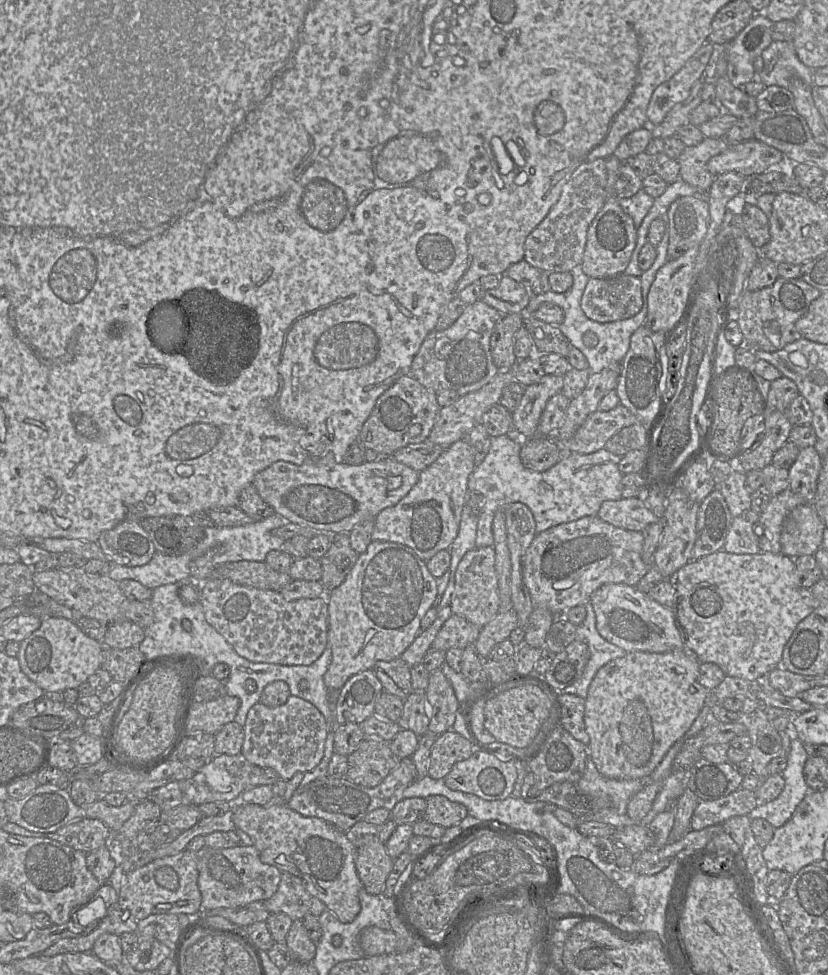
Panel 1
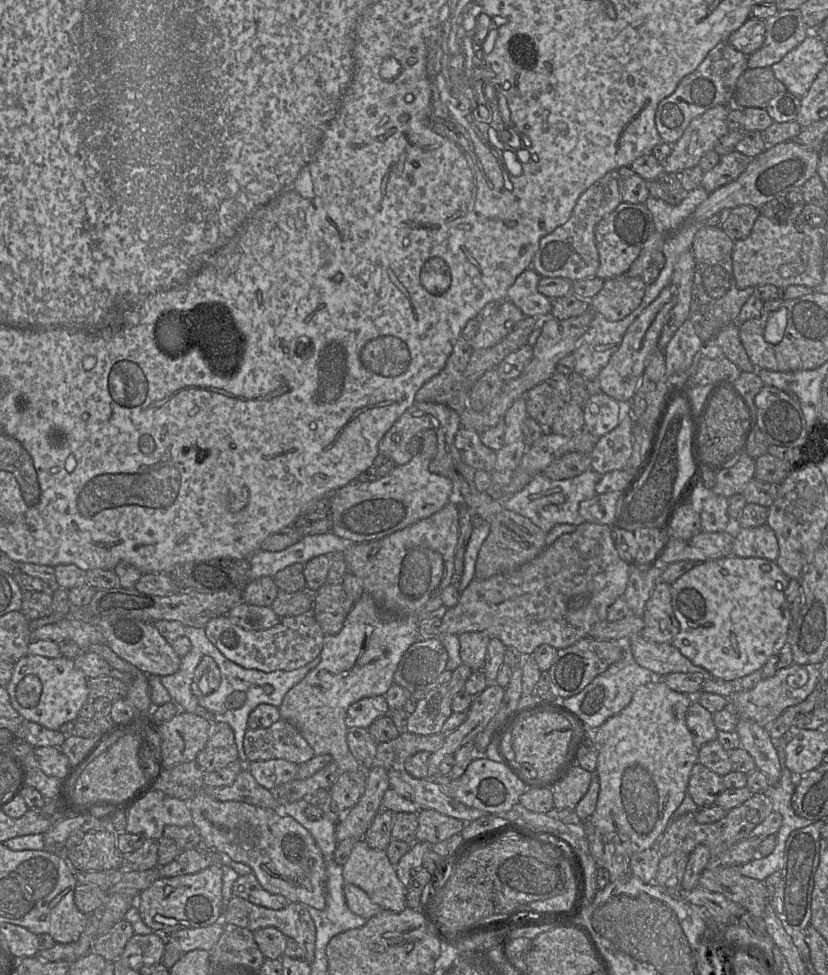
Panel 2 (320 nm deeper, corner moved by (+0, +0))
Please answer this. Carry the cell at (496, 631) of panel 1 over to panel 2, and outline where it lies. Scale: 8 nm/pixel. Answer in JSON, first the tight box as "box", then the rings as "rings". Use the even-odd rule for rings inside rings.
{"box":[406,663,472,735],"rings":[[[461,663],[452,672],[449,683],[430,689],[408,716],[406,731],[418,735],[441,732],[445,721],[453,713],[451,703],[454,696],[463,689],[472,673],[468,666]]]}

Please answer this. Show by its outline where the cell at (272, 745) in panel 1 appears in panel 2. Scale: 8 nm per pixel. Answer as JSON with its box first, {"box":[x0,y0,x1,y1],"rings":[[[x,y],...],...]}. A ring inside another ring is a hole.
{"box":[244,718,315,765],"rings":[[[282,718],[268,728],[248,728],[244,736],[244,751],[249,761],[284,759],[297,765],[315,756],[299,731]]]}

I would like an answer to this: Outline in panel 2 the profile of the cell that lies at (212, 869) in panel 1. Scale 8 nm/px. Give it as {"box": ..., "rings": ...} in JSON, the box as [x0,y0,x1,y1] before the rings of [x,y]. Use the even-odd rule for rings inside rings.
{"box":[232,873,290,910],"rings":[[[254,873],[240,875],[232,887],[234,896],[272,910],[281,910],[290,903],[284,896],[266,891],[256,879]]]}

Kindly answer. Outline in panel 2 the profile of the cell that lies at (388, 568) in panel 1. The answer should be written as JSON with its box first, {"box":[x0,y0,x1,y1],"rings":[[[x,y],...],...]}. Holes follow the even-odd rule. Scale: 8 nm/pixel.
{"box":[279,592,443,776],"rings":[[[363,592],[347,615],[343,628],[336,635],[325,635],[320,653],[320,663],[284,696],[279,712],[281,718],[292,724],[311,746],[315,755],[329,754],[339,767],[339,776],[344,772],[357,771],[362,765],[354,758],[347,744],[348,728],[345,718],[349,706],[363,698],[385,695],[393,682],[403,653],[418,639],[418,627],[429,612],[443,605],[440,596],[431,598],[416,613],[396,616],[383,611],[372,596]]]}

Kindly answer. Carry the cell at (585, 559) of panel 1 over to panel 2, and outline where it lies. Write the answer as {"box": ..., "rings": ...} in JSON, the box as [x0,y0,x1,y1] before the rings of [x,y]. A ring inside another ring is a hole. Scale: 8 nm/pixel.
{"box":[439,522,631,656],"rings":[[[583,522],[576,526],[575,531],[562,534],[534,559],[516,570],[486,580],[474,578],[460,593],[458,603],[447,609],[439,635],[459,636],[465,632],[483,632],[490,638],[500,639],[506,647],[513,647],[525,656],[532,655],[542,644],[557,650],[567,648],[588,637],[594,623],[606,620],[610,605],[625,592],[631,567],[617,551],[610,526]]]}

